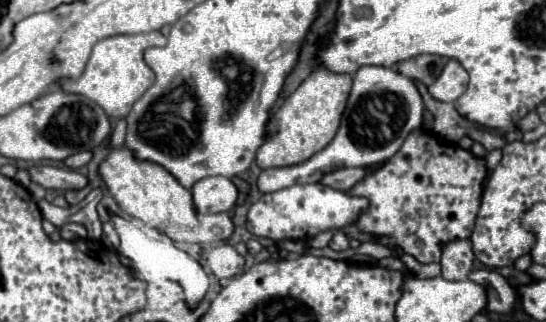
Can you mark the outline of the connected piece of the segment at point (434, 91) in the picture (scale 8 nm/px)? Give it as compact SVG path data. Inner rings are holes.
M450 59L442 71L442 75L430 85L430 95L438 101L456 101L468 85L466 69L456 61Z

